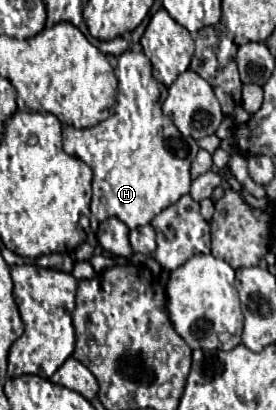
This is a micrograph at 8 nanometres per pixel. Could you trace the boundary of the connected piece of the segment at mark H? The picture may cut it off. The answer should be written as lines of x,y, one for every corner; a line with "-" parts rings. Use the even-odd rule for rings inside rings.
123,52
117,58
115,74
119,80
117,102
109,118
85,130
63,128
63,150
93,170
91,210
95,218
103,222
117,216
129,228
137,228
149,224
155,214
189,192
189,166
199,146
193,138
185,138
171,120
165,120
161,104
167,98
167,86
153,78
145,54

